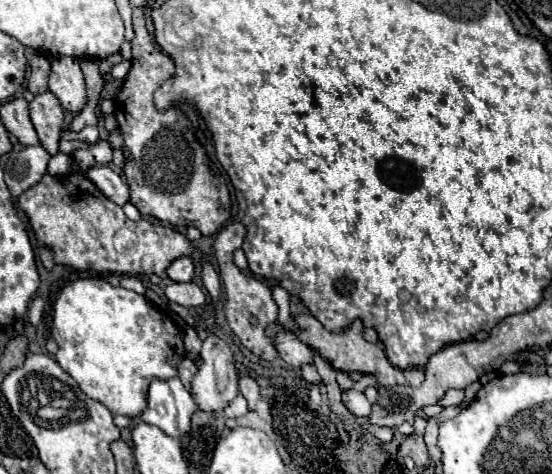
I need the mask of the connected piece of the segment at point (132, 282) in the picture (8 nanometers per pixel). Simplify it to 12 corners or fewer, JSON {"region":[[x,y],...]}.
{"region":[[119,276],[121,286],[145,294],[145,286],[137,276]]}

